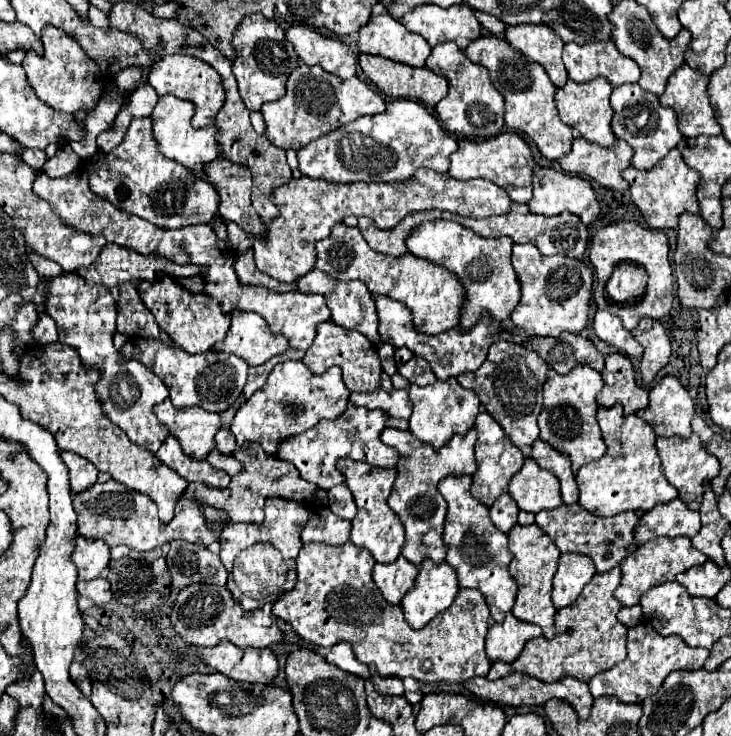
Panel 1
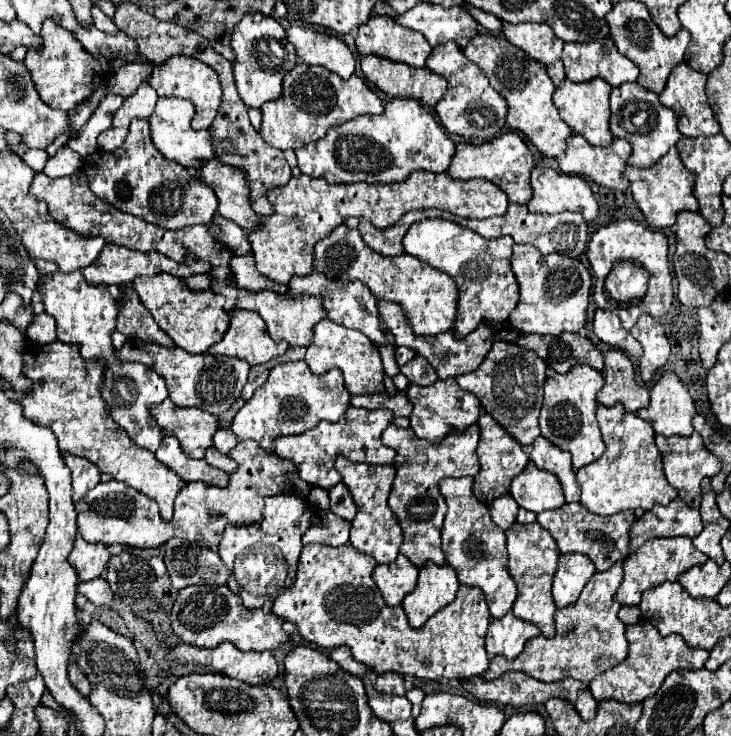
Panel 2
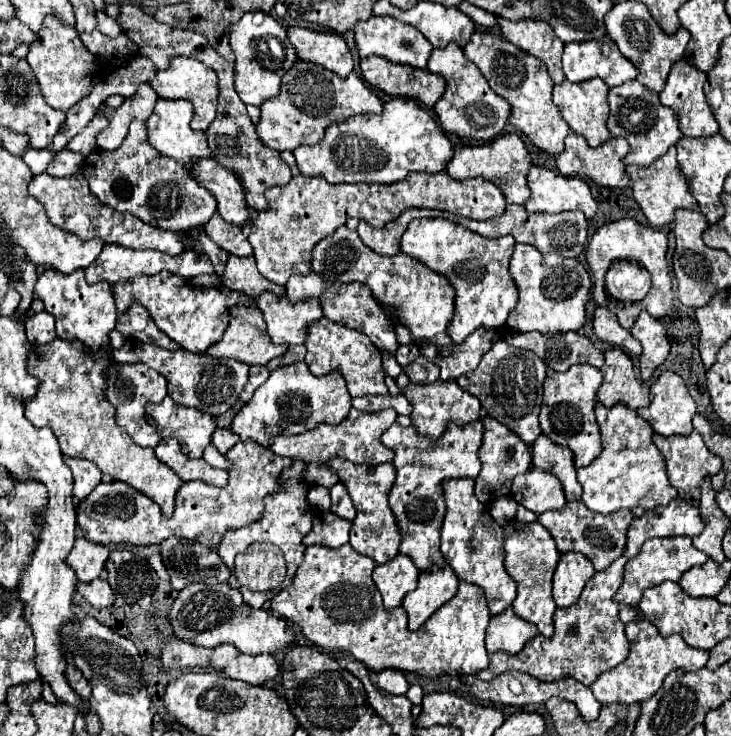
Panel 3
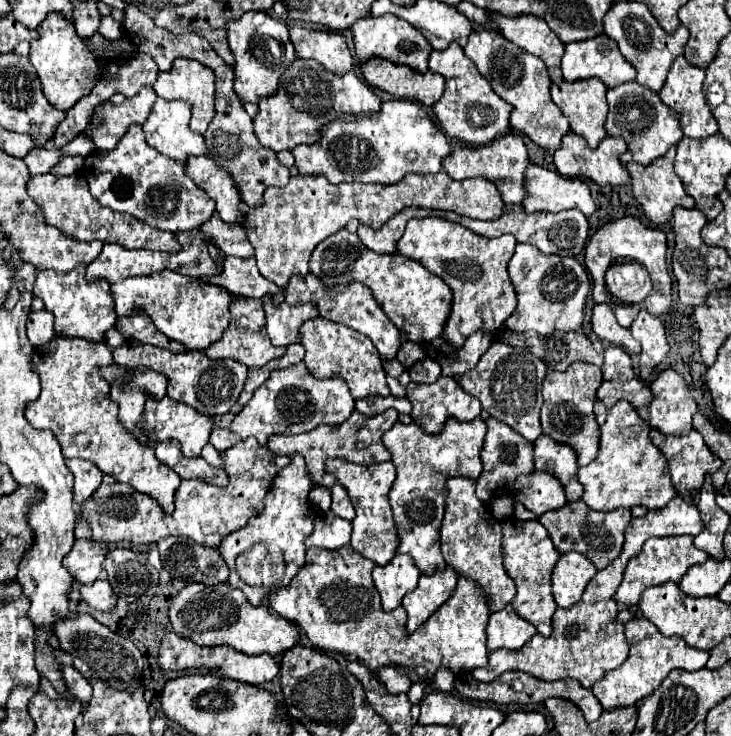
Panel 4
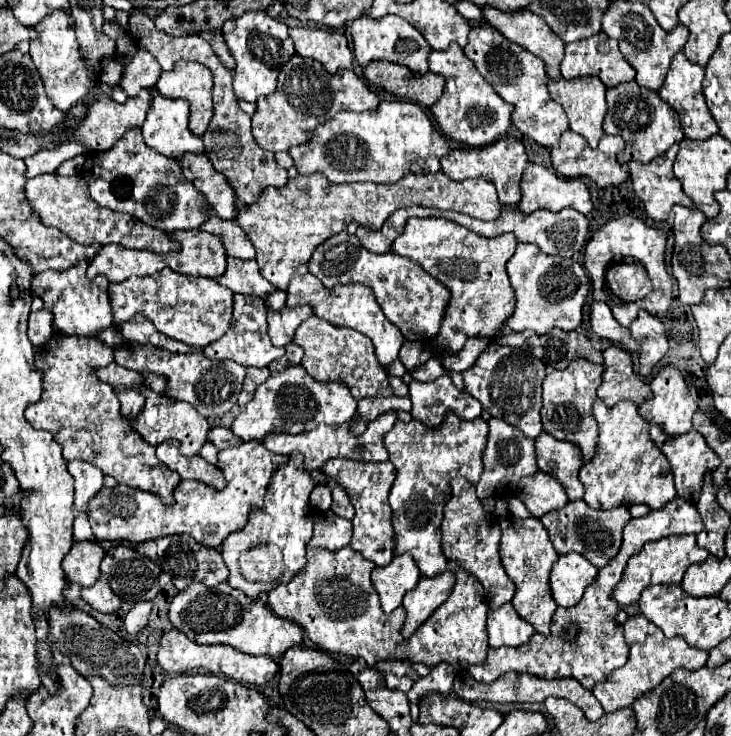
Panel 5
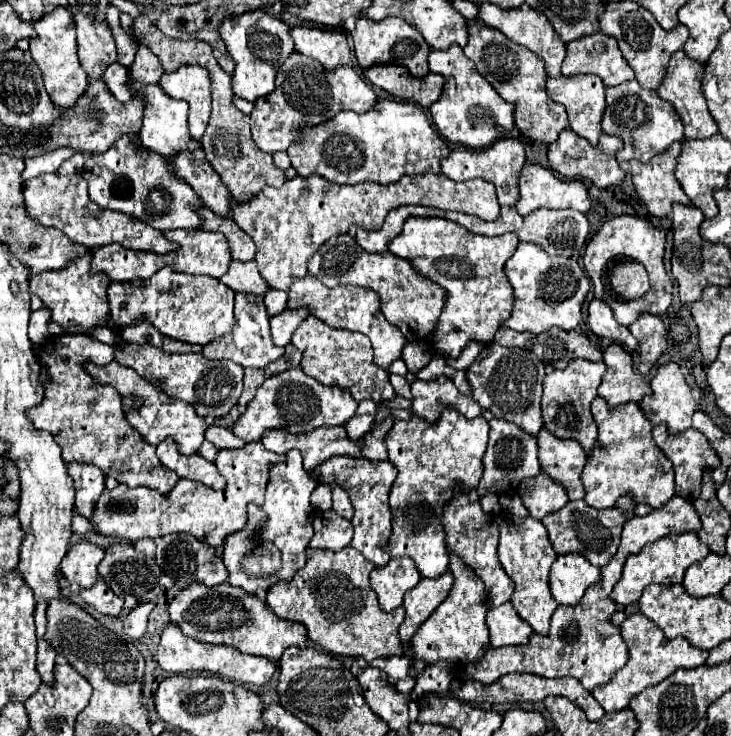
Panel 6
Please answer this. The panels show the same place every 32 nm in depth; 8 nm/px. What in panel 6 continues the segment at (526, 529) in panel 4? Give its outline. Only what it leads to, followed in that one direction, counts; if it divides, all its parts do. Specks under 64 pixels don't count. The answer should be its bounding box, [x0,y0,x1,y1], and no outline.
[496,514,558,634]

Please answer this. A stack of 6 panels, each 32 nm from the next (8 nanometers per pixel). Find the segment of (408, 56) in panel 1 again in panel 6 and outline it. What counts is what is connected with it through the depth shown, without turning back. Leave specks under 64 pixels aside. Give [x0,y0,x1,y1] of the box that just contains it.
[352,16,430,78]

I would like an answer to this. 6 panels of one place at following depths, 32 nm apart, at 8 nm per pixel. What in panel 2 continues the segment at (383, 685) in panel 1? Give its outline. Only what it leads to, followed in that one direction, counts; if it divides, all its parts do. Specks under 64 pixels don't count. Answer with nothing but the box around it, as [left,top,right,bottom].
[374,674,406,694]

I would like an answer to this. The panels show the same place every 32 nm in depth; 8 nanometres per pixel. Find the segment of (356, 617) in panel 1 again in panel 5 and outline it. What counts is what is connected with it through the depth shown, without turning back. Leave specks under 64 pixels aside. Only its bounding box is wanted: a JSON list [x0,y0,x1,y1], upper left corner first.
[268,546,488,668]

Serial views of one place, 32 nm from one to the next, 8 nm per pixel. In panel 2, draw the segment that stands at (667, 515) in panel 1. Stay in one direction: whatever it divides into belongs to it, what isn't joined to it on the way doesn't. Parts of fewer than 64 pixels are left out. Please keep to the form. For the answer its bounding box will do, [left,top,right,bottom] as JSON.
[632,498,702,552]

